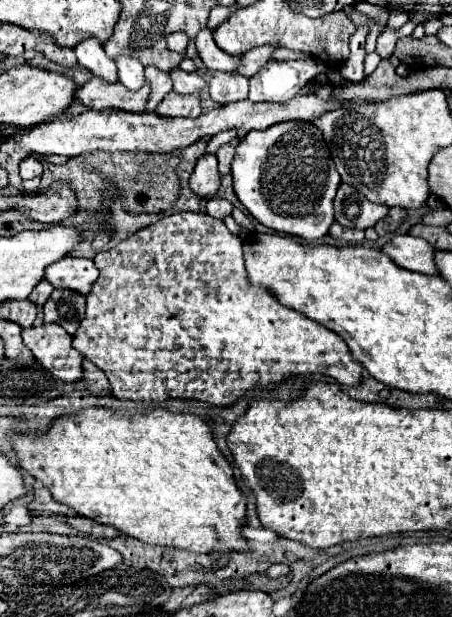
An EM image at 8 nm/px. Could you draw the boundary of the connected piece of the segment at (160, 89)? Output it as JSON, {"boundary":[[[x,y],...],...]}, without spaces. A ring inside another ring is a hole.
{"boundary":[[[145,67],[145,79],[147,79],[147,81],[151,83],[151,87],[153,87],[153,93],[151,93],[151,97],[149,97],[147,111],[155,111],[157,103],[163,99],[163,95],[173,89],[173,83],[171,83],[169,73],[159,71],[157,67]]]}

